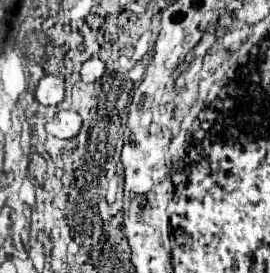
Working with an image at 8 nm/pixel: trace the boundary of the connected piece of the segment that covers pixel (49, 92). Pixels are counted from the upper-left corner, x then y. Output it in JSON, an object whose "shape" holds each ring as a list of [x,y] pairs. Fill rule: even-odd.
{"shape":[[[45,75],[39,81],[37,89],[35,89],[35,97],[37,97],[37,101],[41,105],[57,105],[57,103],[61,103],[63,93],[65,93],[63,81],[59,77],[55,77],[55,75]]]}

